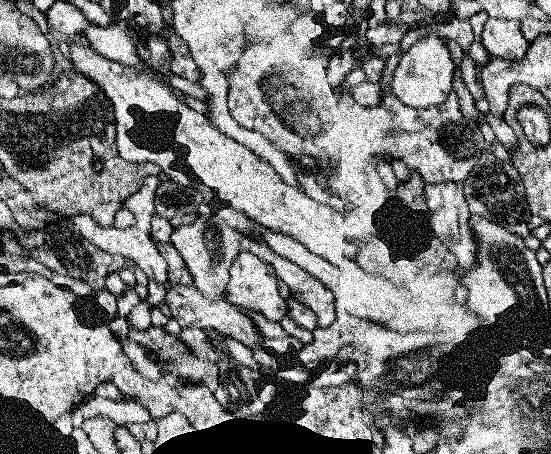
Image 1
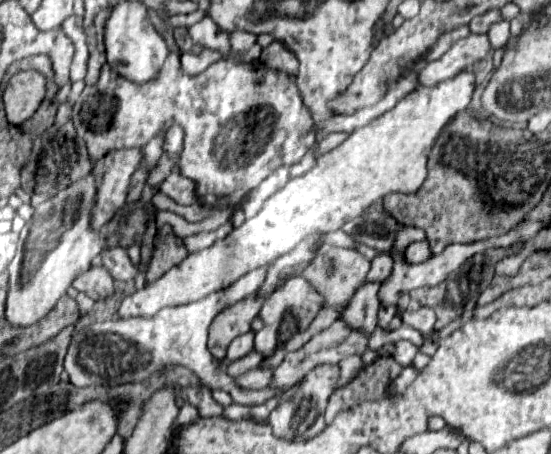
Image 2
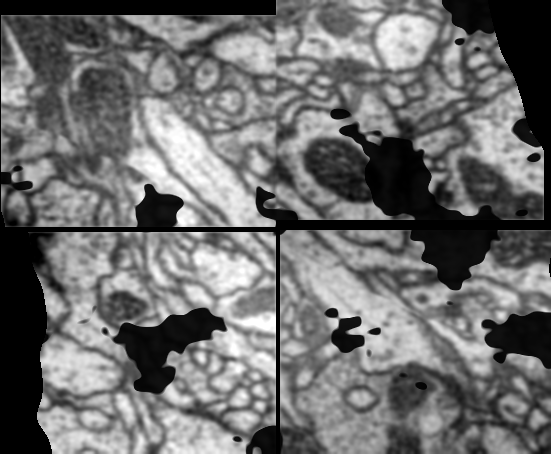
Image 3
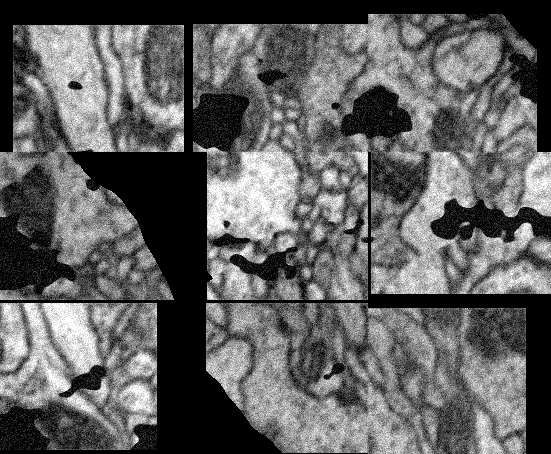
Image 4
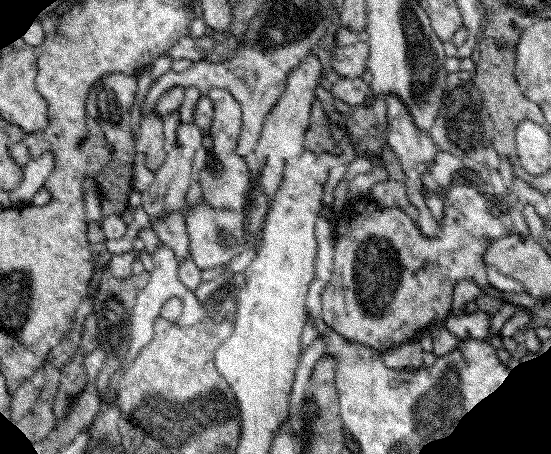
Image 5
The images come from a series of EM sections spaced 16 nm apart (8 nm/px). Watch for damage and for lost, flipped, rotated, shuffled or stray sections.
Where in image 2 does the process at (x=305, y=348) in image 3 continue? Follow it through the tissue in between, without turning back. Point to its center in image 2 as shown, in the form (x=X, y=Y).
(x=381, y=268)

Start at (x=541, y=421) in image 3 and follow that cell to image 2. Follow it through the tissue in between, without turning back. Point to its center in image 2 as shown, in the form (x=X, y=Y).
(x=500, y=35)

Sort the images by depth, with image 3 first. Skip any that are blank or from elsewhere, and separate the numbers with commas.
3, 1, 4, 5, 2

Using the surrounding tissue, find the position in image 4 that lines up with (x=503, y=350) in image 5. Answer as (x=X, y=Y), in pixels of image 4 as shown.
(x=95, y=262)

